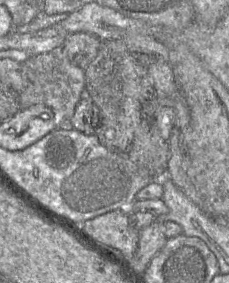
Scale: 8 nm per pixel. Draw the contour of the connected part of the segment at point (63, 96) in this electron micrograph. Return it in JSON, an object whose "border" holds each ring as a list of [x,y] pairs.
{"border":[[[62,46],[49,52],[32,55],[22,63],[24,89],[19,93],[20,109],[44,104],[55,113],[57,129],[73,130],[71,119],[85,89],[85,70],[72,64]]]}

